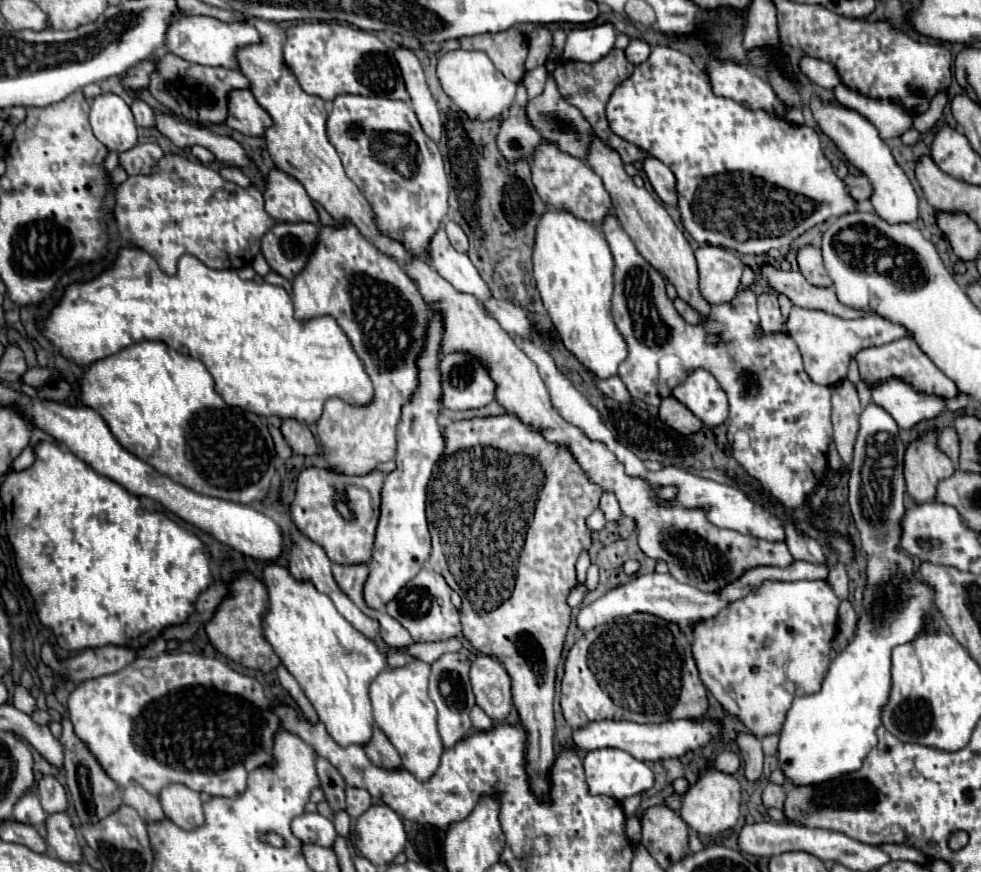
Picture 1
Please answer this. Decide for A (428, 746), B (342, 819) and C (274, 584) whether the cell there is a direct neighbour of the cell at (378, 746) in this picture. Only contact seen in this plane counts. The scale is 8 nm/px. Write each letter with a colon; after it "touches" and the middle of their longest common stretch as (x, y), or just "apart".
A: touches (391, 743)
B: apart
C: touches (372, 737)

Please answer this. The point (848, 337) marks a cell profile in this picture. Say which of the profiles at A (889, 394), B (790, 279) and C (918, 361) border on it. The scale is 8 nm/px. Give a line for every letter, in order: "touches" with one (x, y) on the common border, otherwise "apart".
A: apart
B: touches (828, 313)
C: touches (879, 345)

